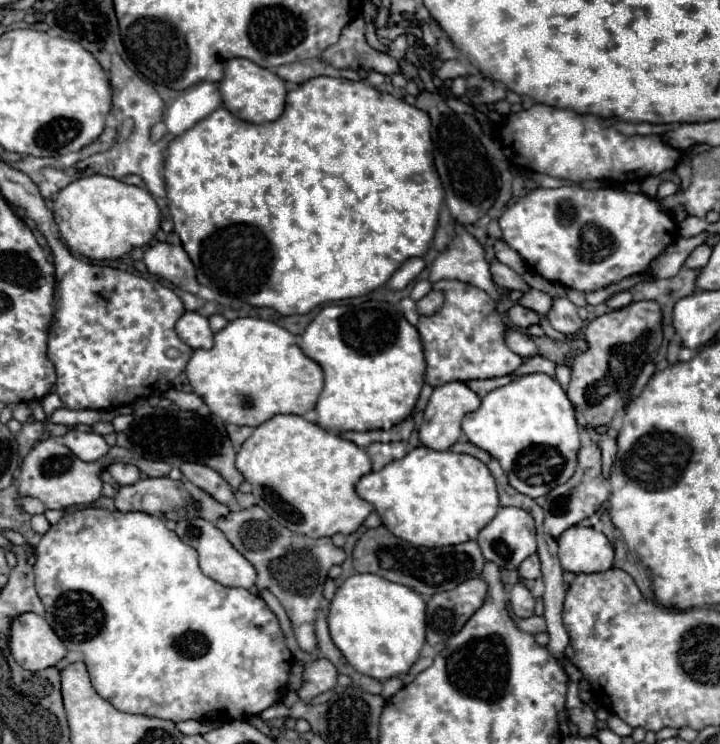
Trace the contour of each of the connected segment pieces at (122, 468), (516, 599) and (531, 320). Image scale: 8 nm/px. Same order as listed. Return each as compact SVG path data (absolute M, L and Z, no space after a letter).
M113 463L107 467L111 477L121 483L121 485L133 485L135 481L141 479L141 471L135 465L125 465L125 463Z
M515 583L511 589L511 609L519 617L531 617L535 607L535 599L531 591L523 583Z
M513 305L509 311L507 311L507 315L509 315L509 319L513 321L513 323L517 323L517 325L521 325L521 327L529 327L529 325L535 325L535 323L539 323L541 321L541 315L539 313L535 313L533 309L527 309L527 307L523 307L523 305Z

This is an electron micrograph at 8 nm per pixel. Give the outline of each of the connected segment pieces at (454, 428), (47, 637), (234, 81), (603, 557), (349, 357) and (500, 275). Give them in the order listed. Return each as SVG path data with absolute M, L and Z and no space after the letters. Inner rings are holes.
M451 381L445 383L441 387L433 389L433 395L427 403L425 409L425 417L423 423L419 427L419 439L425 447L431 447L435 451L447 451L453 443L457 443L457 439L461 437L461 419L465 417L465 413L477 411L481 405L481 399L477 397L477 393L473 393L465 383L461 381Z
M23 613L13 619L9 649L15 661L29 671L57 665L67 653L63 641L53 633L45 617L37 613Z
M231 59L227 63L225 77L219 83L219 91L221 91L225 107L235 117L241 117L243 121L251 121L251 123L275 121L281 117L281 113L285 109L285 95L287 95L285 81L281 77L277 77L275 73L271 73L269 69L255 65L249 59Z
M573 525L557 539L559 561L571 573L597 573L613 567L613 545L591 527Z
M357 301L355 305L325 305L301 337L301 349L317 361L325 373L325 387L317 401L317 425L329 431L391 429L411 417L425 383L425 355L417 329L403 317L397 305L387 301Z
M491 261L489 271L491 271L495 285L499 285L499 287L505 287L505 289L511 289L511 291L523 291L523 293L529 289L527 283L521 279L521 275L515 273L511 267L503 265L501 261Z

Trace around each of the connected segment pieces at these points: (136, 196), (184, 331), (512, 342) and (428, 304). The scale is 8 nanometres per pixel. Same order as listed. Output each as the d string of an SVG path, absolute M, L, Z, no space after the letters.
M89 175L69 183L57 193L53 207L65 245L73 253L95 261L119 259L135 247L147 245L161 225L161 211L149 191L105 175Z
M185 313L177 321L175 331L191 349L211 349L213 347L213 331L209 327L209 321L207 317L199 313Z
M511 327L507 329L505 341L507 341L507 345L509 345L517 355L521 355L521 357L533 357L533 355L539 353L539 351L537 351L537 345L533 343L533 339L531 339L529 335L519 333L519 331L513 331Z
M429 291L423 299L417 301L417 311L421 315L433 315L443 305L443 291Z

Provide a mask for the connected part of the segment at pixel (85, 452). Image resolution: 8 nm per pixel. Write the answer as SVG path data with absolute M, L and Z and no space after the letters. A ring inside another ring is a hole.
M69 431L67 435L61 437L63 445L67 445L81 461L93 463L97 459L101 459L103 455L107 455L109 445L107 441L97 435L97 433L81 433L81 431Z

